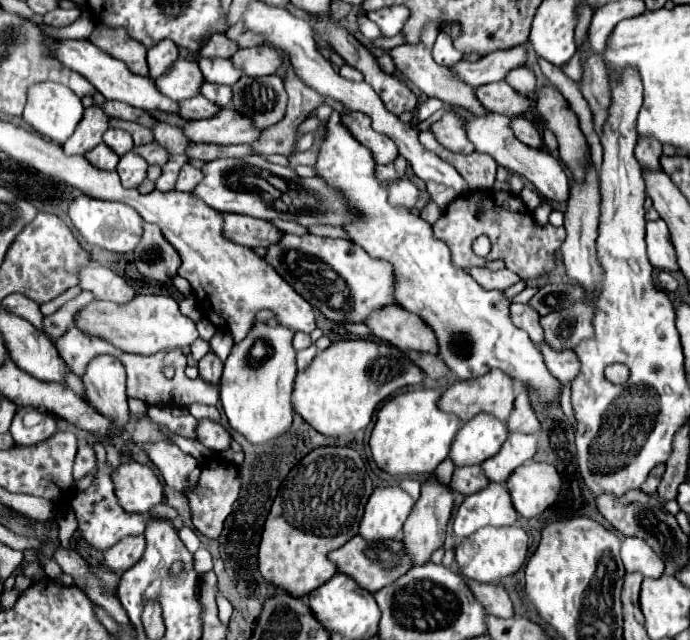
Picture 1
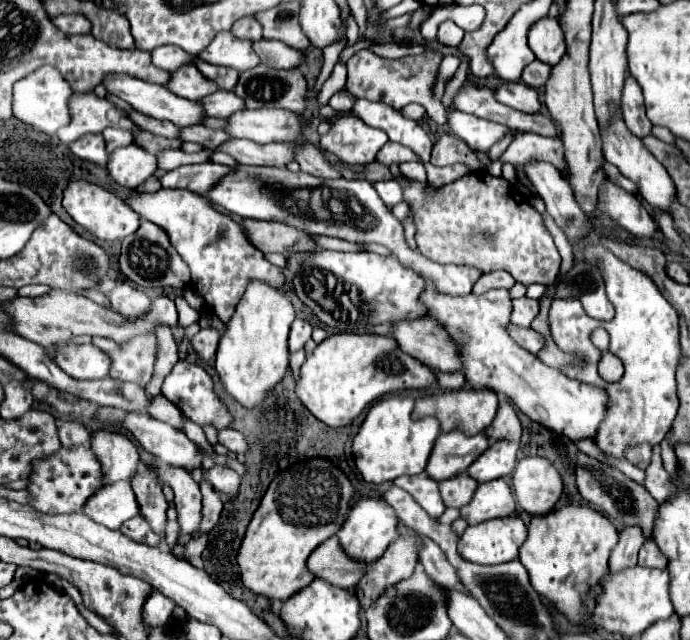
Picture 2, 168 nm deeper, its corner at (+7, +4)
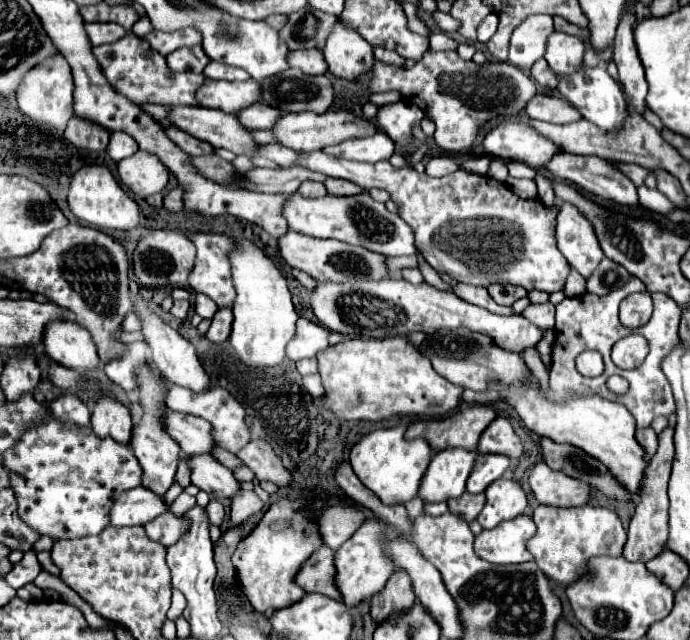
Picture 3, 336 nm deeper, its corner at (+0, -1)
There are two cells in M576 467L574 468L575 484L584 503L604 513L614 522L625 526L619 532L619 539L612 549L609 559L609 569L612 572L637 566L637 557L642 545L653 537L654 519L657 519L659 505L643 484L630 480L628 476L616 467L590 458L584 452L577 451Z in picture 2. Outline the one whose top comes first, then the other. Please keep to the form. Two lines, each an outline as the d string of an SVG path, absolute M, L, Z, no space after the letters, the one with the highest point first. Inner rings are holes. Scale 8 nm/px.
M577 451L576 467L574 468L575 484L584 503L604 513L614 522L619 522L625 527L637 526L647 539L653 537L654 519L657 519L659 505L643 484L630 480L628 476L616 467L590 458L584 452Z
M637 526L624 527L619 532L619 539L612 549L609 559L609 569L612 572L625 570L637 566L637 557L647 537Z

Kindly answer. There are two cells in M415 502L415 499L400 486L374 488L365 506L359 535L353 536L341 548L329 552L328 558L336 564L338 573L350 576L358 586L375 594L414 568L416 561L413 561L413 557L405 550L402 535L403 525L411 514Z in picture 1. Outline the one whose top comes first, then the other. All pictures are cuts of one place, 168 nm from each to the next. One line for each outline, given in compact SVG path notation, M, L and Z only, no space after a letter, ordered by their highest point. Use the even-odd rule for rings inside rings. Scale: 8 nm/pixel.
M400 486L374 488L365 506L359 535L367 540L402 539L403 525L415 502Z
M360 535L353 536L341 548L329 552L328 558L336 564L338 573L350 576L358 586L371 594L393 584L416 565L416 561L413 561L413 557L405 550L402 539L367 540Z

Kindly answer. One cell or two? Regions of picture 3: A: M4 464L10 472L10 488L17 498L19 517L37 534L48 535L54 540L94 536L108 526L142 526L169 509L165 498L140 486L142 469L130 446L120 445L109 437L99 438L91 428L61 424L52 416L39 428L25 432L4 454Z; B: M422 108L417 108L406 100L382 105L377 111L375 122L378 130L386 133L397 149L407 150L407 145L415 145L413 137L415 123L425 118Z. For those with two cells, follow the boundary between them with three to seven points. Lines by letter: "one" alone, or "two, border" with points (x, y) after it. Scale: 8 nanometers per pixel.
A: two, border (139, 486), (127, 488), (109, 506), (107, 512), (108, 525)
B: one

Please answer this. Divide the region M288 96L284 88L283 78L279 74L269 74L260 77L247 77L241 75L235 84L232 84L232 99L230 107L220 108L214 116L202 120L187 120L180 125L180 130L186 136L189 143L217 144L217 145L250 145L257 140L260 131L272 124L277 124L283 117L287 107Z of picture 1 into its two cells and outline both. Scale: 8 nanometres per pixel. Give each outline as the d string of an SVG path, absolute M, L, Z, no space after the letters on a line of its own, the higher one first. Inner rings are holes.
M269 74L260 77L241 75L235 84L232 84L232 99L230 107L248 116L256 130L263 131L272 124L277 124L283 117L287 107L288 96L284 88L283 78L279 74Z
M232 107L220 108L209 118L187 120L180 125L180 130L194 144L250 145L260 135L251 119Z

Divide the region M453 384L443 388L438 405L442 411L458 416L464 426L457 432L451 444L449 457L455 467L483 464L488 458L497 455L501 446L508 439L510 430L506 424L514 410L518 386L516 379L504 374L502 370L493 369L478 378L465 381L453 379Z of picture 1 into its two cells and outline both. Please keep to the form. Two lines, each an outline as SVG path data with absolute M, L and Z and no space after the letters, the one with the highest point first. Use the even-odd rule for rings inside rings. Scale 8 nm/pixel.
M493 369L490 372L478 378L473 378L465 381L453 379L453 384L447 388L443 388L441 399L438 405L442 411L455 414L462 422L473 419L477 414L489 413L496 416L498 420L506 422L509 415L514 410L515 397L517 395L518 386L516 379L504 374L502 370Z
M477 414L458 430L451 444L449 457L455 463L455 467L481 465L500 452L509 434L506 422L498 420L493 414Z

